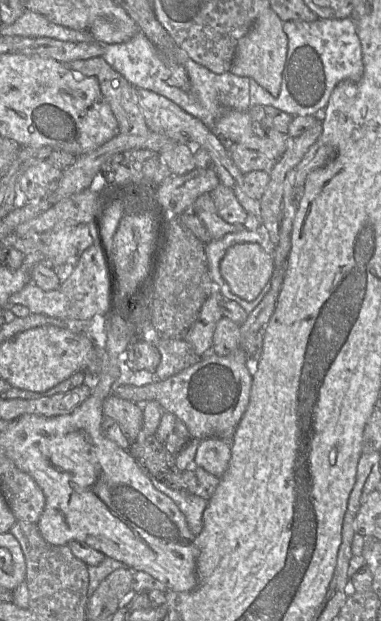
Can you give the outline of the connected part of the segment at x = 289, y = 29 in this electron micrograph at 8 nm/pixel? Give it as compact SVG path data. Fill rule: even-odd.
M351 18L286 21L283 22L283 30L288 44L280 92L274 97L249 78L249 109L270 106L292 116L314 116L319 110L325 109L332 91L340 82L358 82L362 78L362 48L356 24Z

